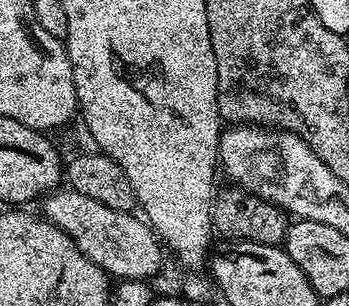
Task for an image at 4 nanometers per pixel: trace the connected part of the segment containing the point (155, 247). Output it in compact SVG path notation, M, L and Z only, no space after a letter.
M64 190L49 194L43 200L43 203L45 202L44 211L42 210L43 218L63 229L90 262L98 265L109 277L115 277L117 280L148 281L153 278L151 275L159 273L160 262L163 261L165 252L156 232L143 218L135 219L134 214L127 211L107 208L101 202L83 196L78 191Z

